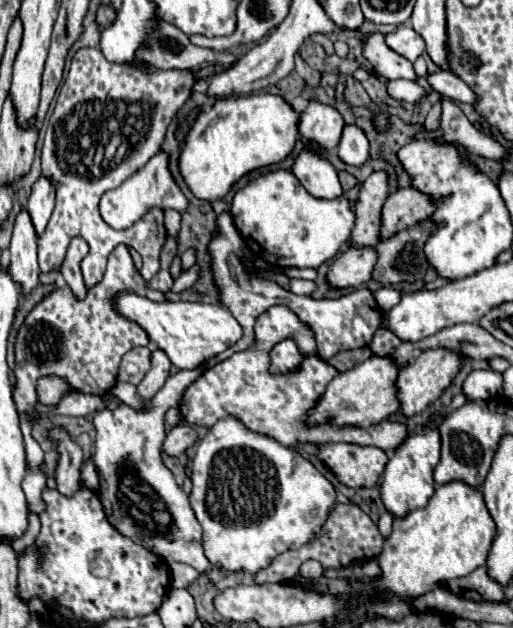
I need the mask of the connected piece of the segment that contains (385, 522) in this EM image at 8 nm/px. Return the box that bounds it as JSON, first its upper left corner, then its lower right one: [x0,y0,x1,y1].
[377,511,394,538]

